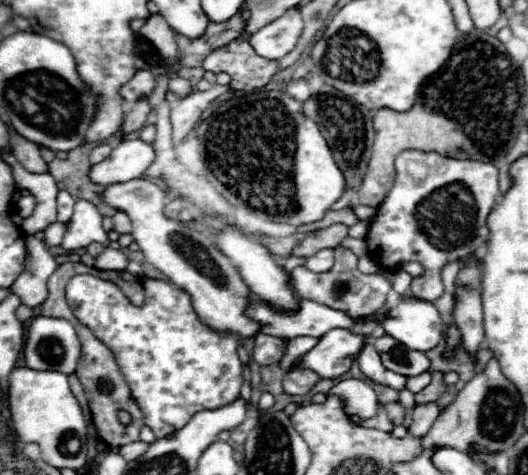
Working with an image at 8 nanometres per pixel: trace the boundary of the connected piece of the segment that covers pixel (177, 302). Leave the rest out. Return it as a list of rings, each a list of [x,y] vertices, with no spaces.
[[[75,275],[67,283],[65,293],[75,317],[113,351],[123,377],[131,387],[131,393],[139,403],[139,409],[143,411],[145,425],[151,427],[157,439],[163,439],[175,433],[177,429],[185,427],[195,413],[203,409],[223,407],[239,397],[243,371],[243,365],[237,357],[239,339],[233,333],[219,333],[207,327],[199,319],[199,315],[195,315],[195,309],[191,307],[191,297],[185,291],[171,287],[171,283],[167,281],[147,279],[145,303],[141,307],[135,307],[115,283],[99,279],[95,275]]]

